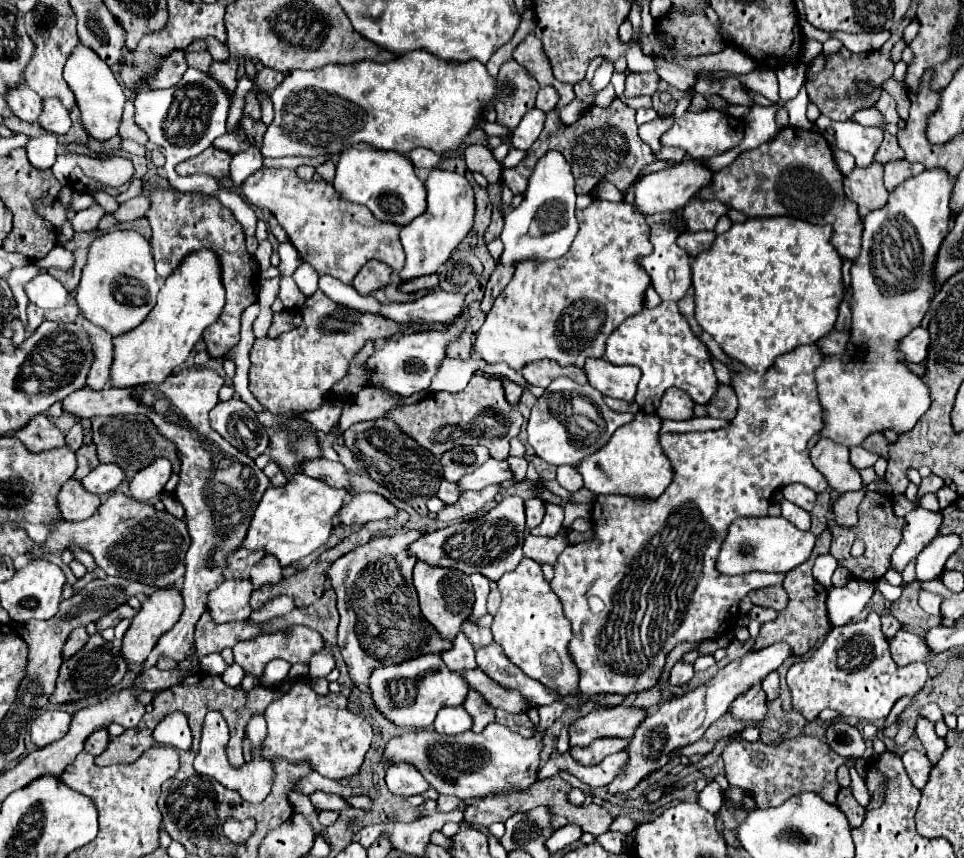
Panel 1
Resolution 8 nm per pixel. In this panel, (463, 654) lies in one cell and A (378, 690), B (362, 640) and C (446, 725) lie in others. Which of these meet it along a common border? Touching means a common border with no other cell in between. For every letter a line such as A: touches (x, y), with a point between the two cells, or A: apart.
A: touches (446, 665)
B: touches (448, 649)
C: apart

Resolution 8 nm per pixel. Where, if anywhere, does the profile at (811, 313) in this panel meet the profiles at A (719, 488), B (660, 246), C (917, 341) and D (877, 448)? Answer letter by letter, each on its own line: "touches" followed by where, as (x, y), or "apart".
A: touches (773, 360)
B: touches (690, 271)
C: apart
D: apart

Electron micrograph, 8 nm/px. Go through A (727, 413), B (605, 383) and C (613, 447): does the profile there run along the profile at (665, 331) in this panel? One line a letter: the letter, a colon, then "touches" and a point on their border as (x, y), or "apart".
A: touches (714, 395)
B: touches (631, 365)
C: touches (648, 412)

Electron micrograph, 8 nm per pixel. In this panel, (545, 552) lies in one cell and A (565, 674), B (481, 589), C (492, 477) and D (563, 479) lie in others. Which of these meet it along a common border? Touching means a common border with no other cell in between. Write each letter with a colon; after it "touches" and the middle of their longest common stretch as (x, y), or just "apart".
A: touches (532, 559)
B: apart
C: apart
D: apart

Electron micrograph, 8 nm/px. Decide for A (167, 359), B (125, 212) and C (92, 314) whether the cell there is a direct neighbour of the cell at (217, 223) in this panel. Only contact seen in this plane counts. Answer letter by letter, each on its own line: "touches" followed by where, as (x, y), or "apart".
A: touches (220, 280)
B: touches (148, 205)
C: touches (154, 260)

